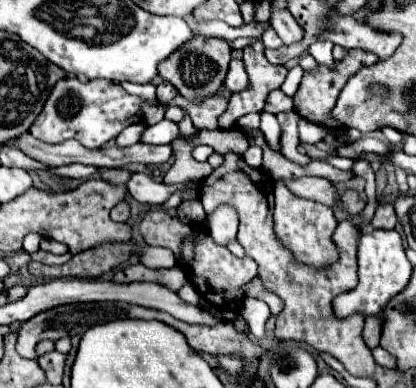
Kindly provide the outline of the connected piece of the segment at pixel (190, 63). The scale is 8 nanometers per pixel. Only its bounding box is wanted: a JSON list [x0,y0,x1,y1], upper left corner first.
[159,36,231,104]

